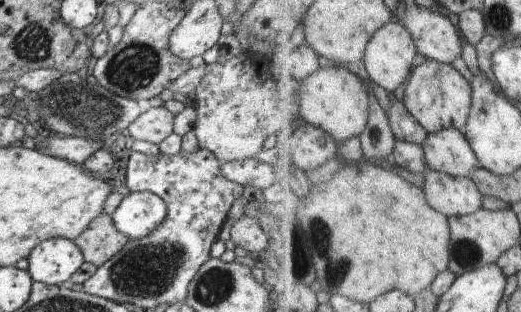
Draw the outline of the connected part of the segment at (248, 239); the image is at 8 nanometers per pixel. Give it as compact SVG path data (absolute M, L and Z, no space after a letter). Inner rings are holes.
M242 215L231 228L231 238L237 248L241 247L248 252L261 253L269 243L269 236L260 226L257 217Z

